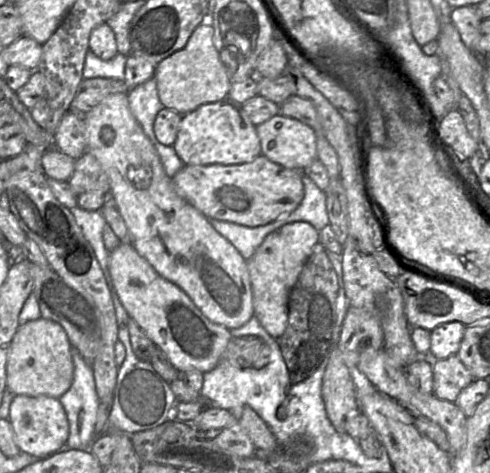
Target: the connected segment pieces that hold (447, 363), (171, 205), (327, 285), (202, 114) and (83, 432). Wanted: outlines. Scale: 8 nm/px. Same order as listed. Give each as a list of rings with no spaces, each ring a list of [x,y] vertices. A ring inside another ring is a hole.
[[[457,355],[433,360],[433,394],[448,402],[455,402],[460,392],[474,377]]]
[[[116,93],[107,96],[88,112],[84,113],[82,119],[85,126],[86,151],[90,152],[96,158],[108,177],[110,192],[112,193],[115,201],[115,207],[125,222],[125,225],[130,233],[130,243],[133,245],[136,252],[141,257],[145,258],[158,274],[180,287],[190,297],[203,315],[210,321],[223,325],[228,329],[243,326],[254,314],[253,294],[247,260],[244,259],[241,253],[230,241],[228,241],[214,229],[209,219],[202,212],[179,195],[172,182],[172,178],[166,174],[155,147],[145,135],[141,125],[131,113],[127,94]]]
[[[321,243],[312,250],[290,292],[287,326],[277,339],[293,383],[305,380],[319,367],[330,347],[336,322],[337,274]]]
[[[226,98],[182,115],[173,148],[184,165],[243,164],[261,155],[256,126],[247,118],[242,105]]]
[[[71,348],[74,366],[73,380],[70,388],[58,400],[62,404],[69,424],[67,449],[89,450],[94,441],[94,426],[100,404],[92,366]]]

